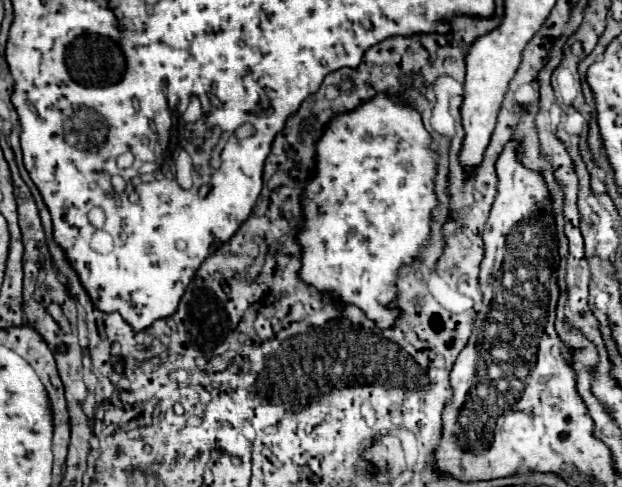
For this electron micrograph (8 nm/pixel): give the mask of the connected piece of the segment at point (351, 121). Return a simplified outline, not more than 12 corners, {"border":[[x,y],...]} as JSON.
{"border":[[386,94],[318,140],[302,280],[380,328],[436,152]]}

